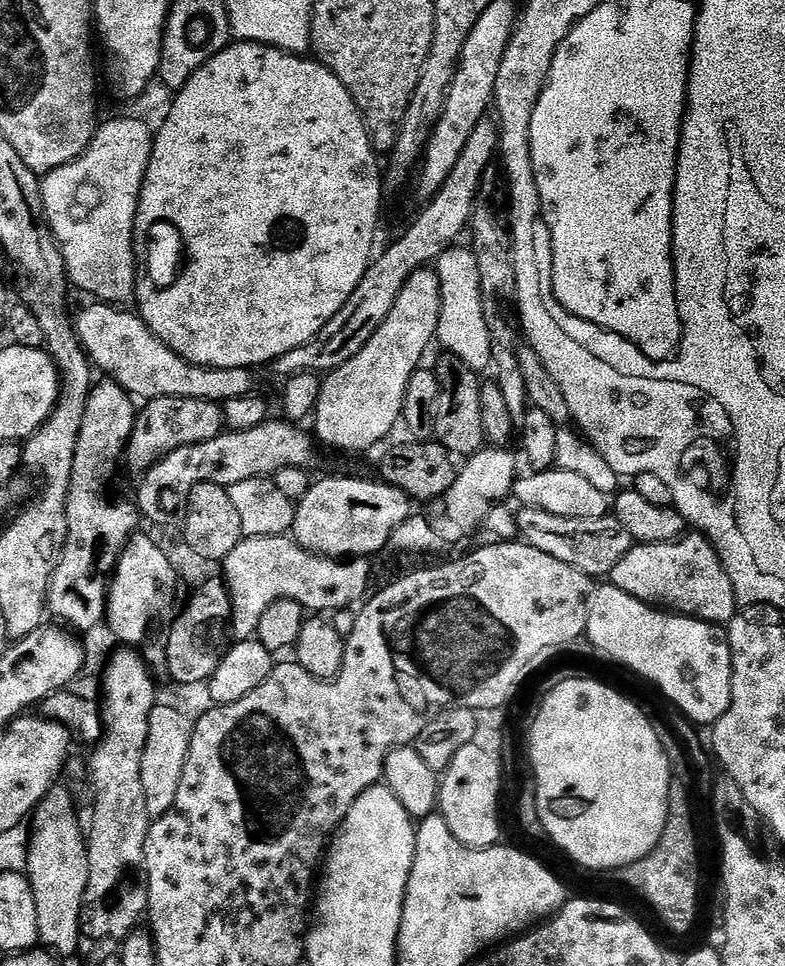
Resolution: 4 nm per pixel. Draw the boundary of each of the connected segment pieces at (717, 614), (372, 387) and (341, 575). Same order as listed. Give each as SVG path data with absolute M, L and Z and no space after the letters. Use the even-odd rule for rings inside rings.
M685 534L669 544L636 544L614 566L610 582L643 604L705 620L707 624L726 626L738 614L730 574L726 574L724 563L707 536Z
M427 268L422 271L416 271L414 275L411 276L410 281L406 282L406 286L402 288L401 294L399 294L398 299L394 302L394 307L390 310L390 314L387 315L386 320L375 331L375 334L370 338L370 342L362 348L362 350L354 356L345 366L339 367L338 370L329 373L324 379L323 388L319 394L319 400L316 403L316 411L312 423L314 422L315 428L313 430L315 439L324 447L332 448L340 452L364 452L376 444L380 443L392 430L401 419L404 400L406 394L406 386L409 385L409 380L413 374L417 371L421 364L423 363L423 356L426 350L429 348L430 344L435 341L438 328L438 319L441 318L441 282L435 274L433 269Z
M288 534L283 536L245 537L222 561L222 568L224 568L222 578L231 596L230 632L233 639L238 642L253 639L262 620L262 615L278 600L298 602L312 614L335 614L341 610L348 610L359 605L369 595L368 587L372 584L372 568L368 564L371 563L364 558L343 560L307 552L302 545L297 544Z

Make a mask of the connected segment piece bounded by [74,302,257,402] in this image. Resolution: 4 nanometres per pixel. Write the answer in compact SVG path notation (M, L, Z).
M92 302L89 308L75 313L76 333L84 352L97 369L104 371L107 379L118 382L128 395L140 402L158 398L198 398L223 402L230 398L253 395L256 388L256 372L250 368L204 368L200 364L186 362L162 338L158 338L146 326L135 311L124 312L123 307Z

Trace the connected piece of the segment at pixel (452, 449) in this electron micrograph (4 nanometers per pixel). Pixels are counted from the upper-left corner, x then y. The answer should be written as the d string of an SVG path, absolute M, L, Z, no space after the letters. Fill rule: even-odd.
M441 355L441 360L434 364L438 378L440 393L438 394L438 426L434 437L456 458L467 458L486 447L484 431L482 430L482 387L481 377L466 362L456 356Z

